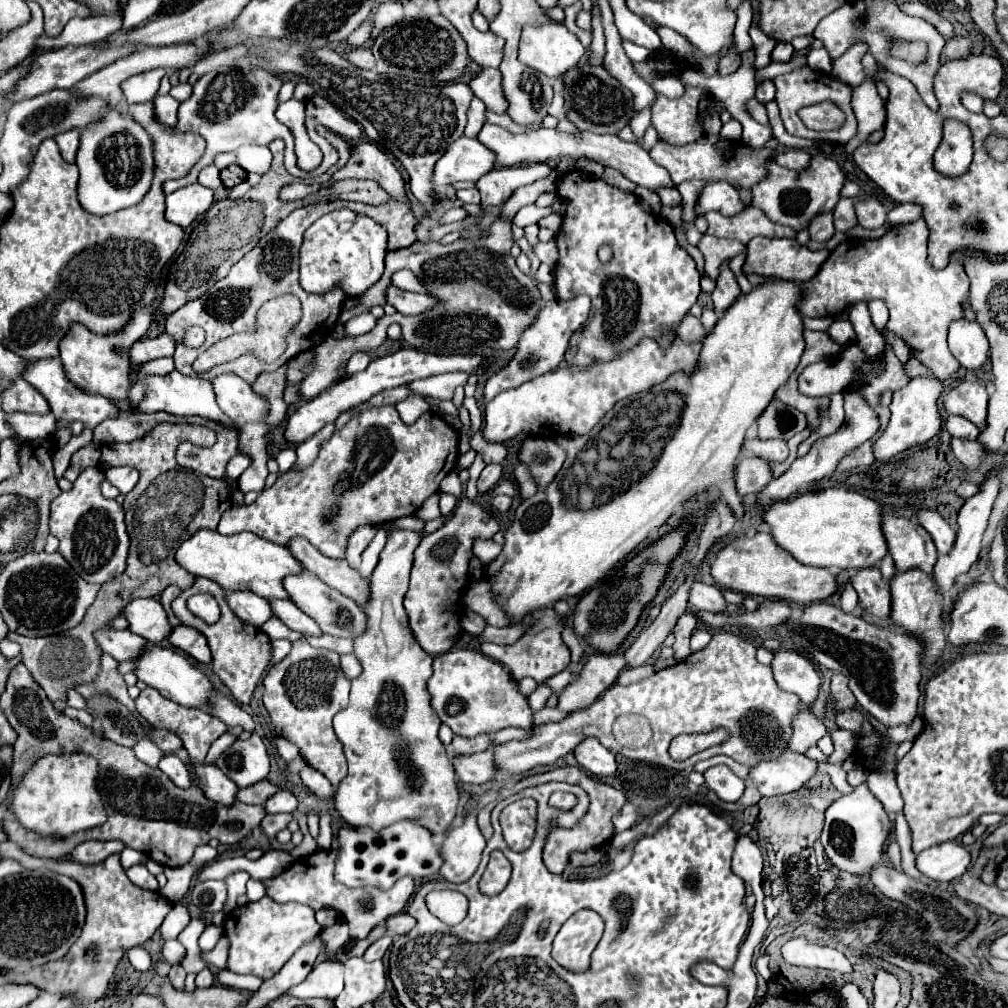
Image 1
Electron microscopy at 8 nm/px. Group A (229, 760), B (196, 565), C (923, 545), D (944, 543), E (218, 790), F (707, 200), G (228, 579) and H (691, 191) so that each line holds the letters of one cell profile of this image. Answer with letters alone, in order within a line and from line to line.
A
B G
C
D
E
F
H

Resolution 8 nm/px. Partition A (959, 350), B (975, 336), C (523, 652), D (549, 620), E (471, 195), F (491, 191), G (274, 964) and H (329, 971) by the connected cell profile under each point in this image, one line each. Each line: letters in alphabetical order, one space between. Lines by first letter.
A B
C D
E
F
G
H

